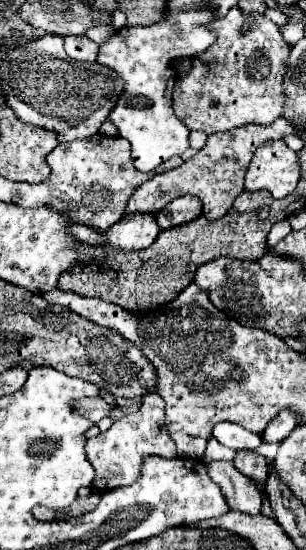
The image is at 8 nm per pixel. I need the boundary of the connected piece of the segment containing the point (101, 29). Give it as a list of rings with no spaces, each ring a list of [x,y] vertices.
[[[108,24],[108,26],[94,26],[94,28],[90,28],[86,36],[90,40],[94,40],[96,44],[104,44],[112,34],[114,34],[114,26]]]

